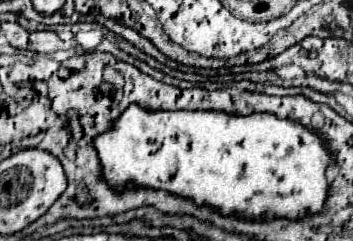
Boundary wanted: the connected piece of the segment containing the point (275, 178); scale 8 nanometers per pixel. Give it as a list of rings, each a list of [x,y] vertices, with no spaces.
[[[130,104],[114,122],[112,130],[94,138],[94,146],[102,160],[104,178],[116,190],[122,190],[122,186],[126,186],[126,182],[132,180],[138,182],[138,186],[150,186],[156,190],[174,190],[174,194],[194,194],[198,202],[210,202],[210,206],[218,206],[222,214],[230,214],[230,210],[242,210],[242,214],[262,214],[262,210],[270,210],[270,214],[286,214],[286,218],[294,218],[294,214],[302,214],[302,210],[318,210],[318,206],[322,206],[322,202],[326,200],[326,186],[328,186],[326,168],[330,166],[330,154],[326,154],[326,146],[318,142],[316,134],[310,134],[310,130],[306,130],[304,126],[298,126],[298,122],[274,118],[274,114],[250,114],[246,118],[230,118],[228,114],[218,112],[190,112],[190,110],[178,110],[178,112],[158,110],[150,114],[148,110]]]

